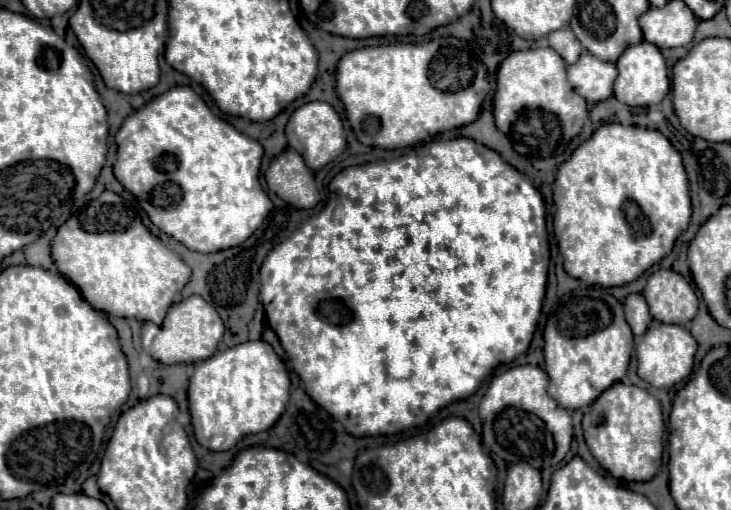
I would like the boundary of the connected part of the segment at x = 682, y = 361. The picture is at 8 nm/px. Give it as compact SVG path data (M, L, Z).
M653 321L649 331L637 339L637 361L639 361L639 377L653 387L673 387L683 381L693 369L693 357L697 351L697 341L691 333L681 325L667 325Z

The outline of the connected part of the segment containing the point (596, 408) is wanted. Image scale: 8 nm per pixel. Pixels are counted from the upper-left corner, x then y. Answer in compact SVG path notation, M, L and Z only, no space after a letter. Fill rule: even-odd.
M615 383L603 391L583 417L583 431L593 457L615 479L649 481L659 471L665 423L661 415L661 403L655 401L655 397L651 397L645 389Z

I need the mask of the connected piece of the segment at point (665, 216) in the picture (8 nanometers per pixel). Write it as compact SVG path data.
M601 125L591 139L581 143L557 169L553 201L553 233L565 259L567 275L601 287L623 287L659 263L671 253L675 239L687 229L691 219L689 181L679 151L663 133L637 125Z

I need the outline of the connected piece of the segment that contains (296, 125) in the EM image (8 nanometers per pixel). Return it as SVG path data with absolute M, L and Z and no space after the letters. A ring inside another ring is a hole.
M313 101L313 103L305 103L303 107L295 109L295 113L291 115L287 127L285 127L285 135L289 141L289 147L295 149L297 153L303 155L307 167L311 169L321 169L327 163L331 163L333 159L337 159L343 149L345 149L345 129L341 123L341 117L337 115L337 111L325 103L325 101Z

